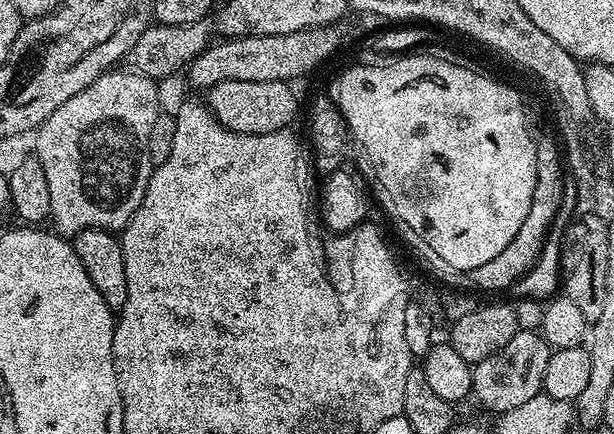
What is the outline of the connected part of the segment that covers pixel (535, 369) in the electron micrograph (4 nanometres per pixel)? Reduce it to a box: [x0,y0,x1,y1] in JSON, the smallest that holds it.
[472,329,550,415]

